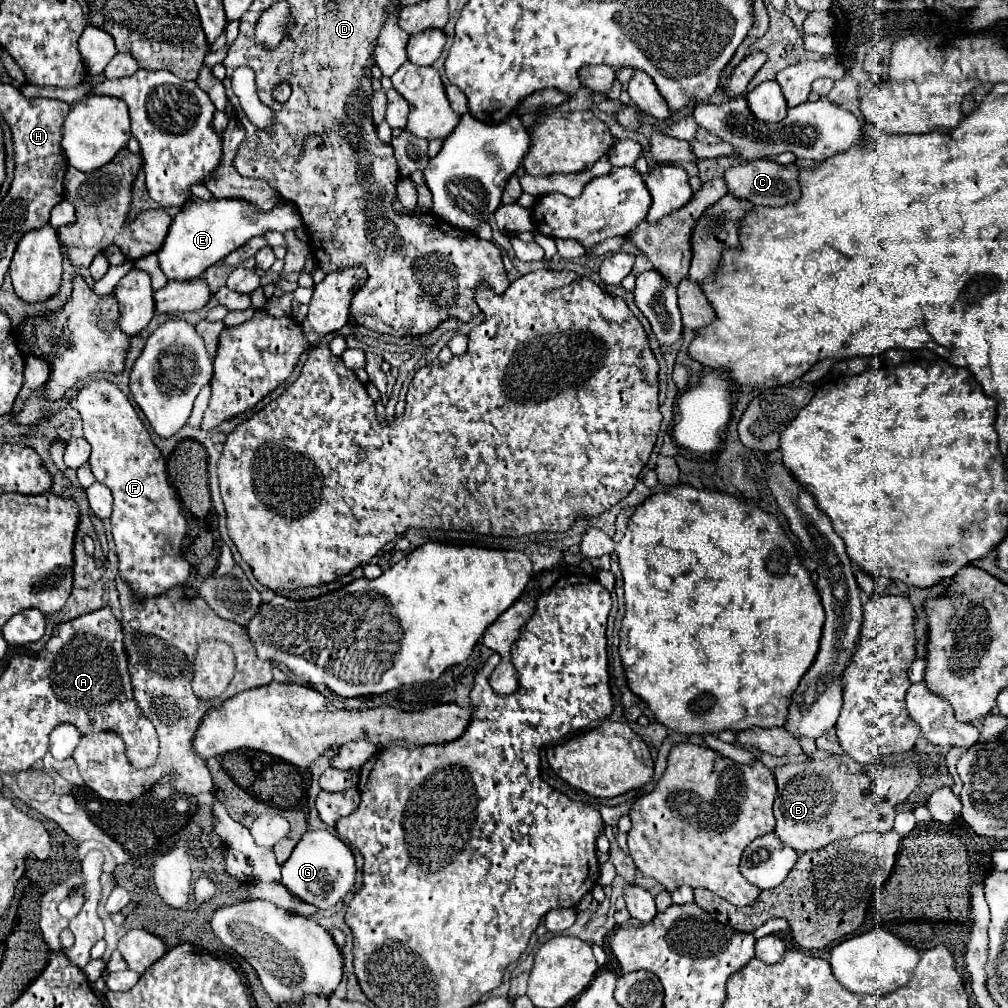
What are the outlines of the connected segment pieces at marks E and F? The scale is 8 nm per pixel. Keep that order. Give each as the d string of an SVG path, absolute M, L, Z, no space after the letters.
M191 199L175 215L163 247L157 251L163 273L173 281L191 281L217 261L225 259L231 251L249 243L249 239L269 231L285 233L287 229L303 227L301 215L291 201L279 201L269 211L259 211L253 203L243 199Z
M105 379L91 381L87 387L79 389L79 393L69 401L69 405L83 419L85 439L91 445L89 463L93 475L99 483L111 489L113 499L115 499L113 515L111 515L111 529L113 529L113 539L117 545L121 577L131 585L137 599L159 597L161 593L169 591L173 585L183 585L189 577L189 563L181 557L181 541L185 537L187 521L183 517L177 491L169 483L167 463L161 451L153 445L137 411L125 397L125 393L115 383L105 381Z

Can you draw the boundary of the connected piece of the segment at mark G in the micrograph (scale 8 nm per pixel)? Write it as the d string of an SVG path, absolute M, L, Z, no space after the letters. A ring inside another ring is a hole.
M317 829L317 831L305 831L299 843L295 845L291 857L283 863L281 869L281 883L287 887L287 891L295 897L299 897L305 903L317 905L319 909L329 909L335 907L337 901L337 891L333 887L341 885L341 891L355 885L355 859L351 849L337 839L331 831L327 829ZM337 879L337 881L333 881Z

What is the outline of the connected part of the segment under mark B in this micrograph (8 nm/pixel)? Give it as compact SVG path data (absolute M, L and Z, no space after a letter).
M847 753L777 765L773 773L777 781L775 833L785 845L793 845L801 853L821 849L835 839L853 837L863 831L891 831L901 793L909 795L921 777L915 763L901 773L901 763L883 765L875 761L861 765Z

